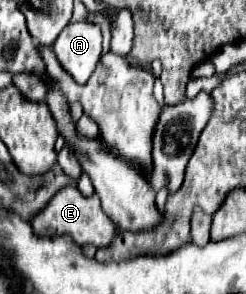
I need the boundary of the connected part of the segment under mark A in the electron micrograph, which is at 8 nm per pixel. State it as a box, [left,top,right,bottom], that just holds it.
[53,22,101,84]

